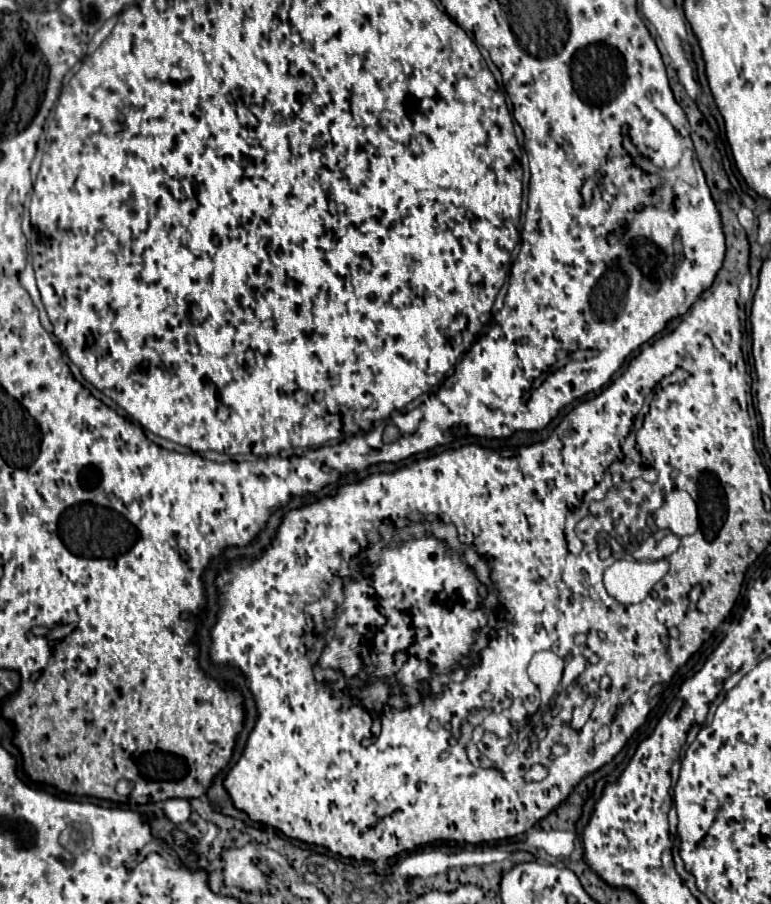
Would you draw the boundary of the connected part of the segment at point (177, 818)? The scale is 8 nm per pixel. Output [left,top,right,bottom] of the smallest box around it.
[163,799,191,823]

